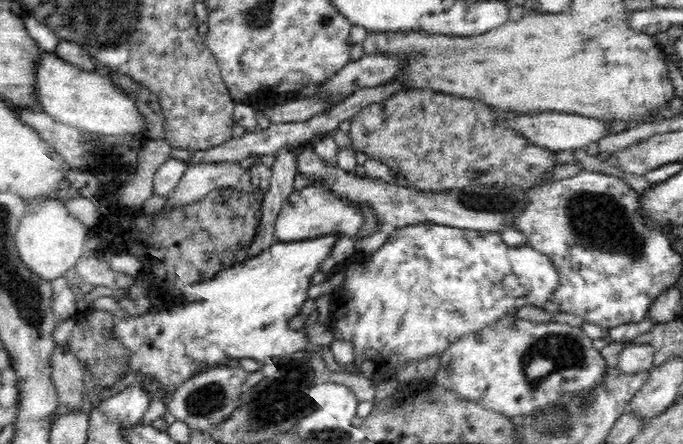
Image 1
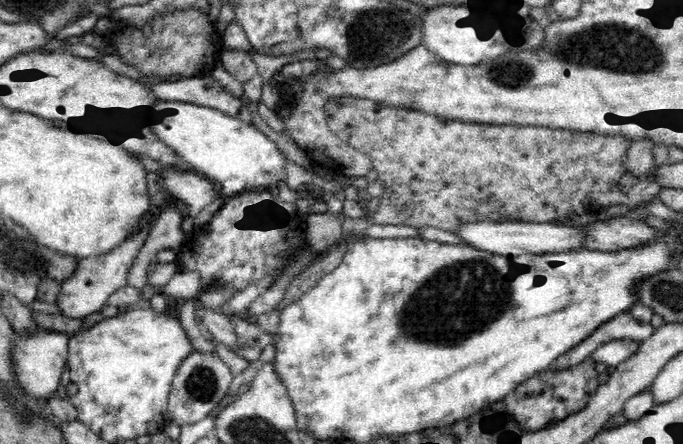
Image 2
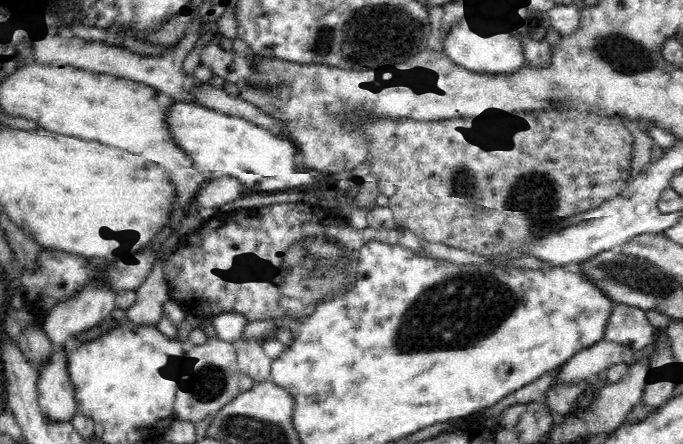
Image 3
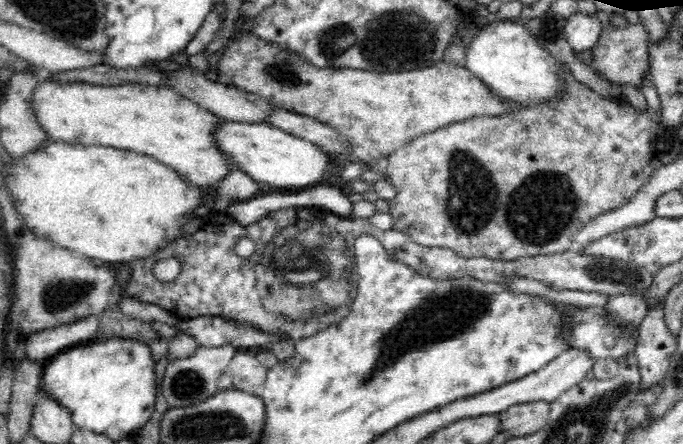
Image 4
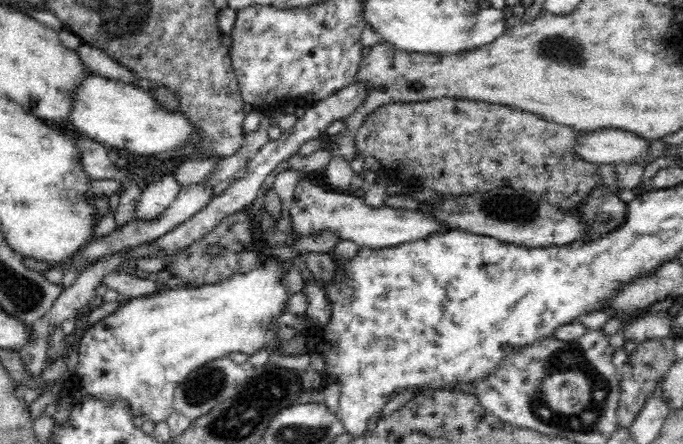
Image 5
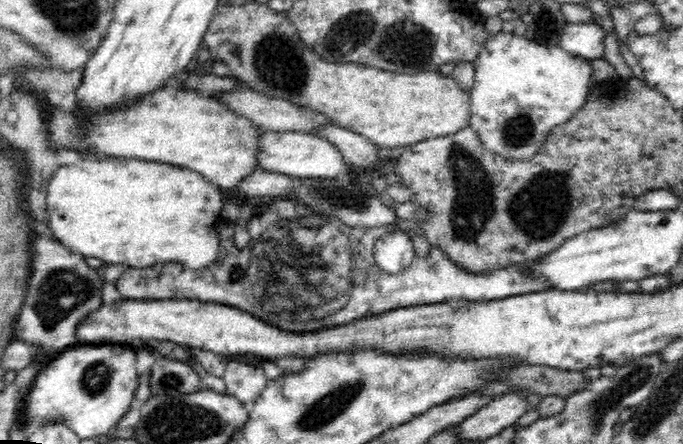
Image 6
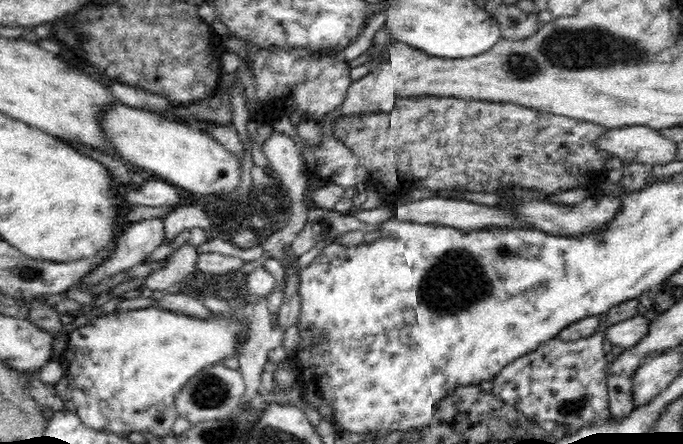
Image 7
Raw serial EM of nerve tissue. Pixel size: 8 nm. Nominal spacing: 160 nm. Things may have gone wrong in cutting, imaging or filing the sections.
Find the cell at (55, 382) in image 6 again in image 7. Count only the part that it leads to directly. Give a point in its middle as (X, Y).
(121, 373)

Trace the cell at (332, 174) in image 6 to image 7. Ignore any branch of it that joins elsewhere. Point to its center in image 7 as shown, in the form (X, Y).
(186, 158)

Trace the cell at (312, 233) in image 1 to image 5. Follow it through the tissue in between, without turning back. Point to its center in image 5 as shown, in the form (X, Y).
(315, 209)

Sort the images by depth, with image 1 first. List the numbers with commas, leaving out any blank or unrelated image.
1, 5, 7, 2, 3, 4, 6

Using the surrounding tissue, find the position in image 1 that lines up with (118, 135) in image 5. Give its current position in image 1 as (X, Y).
(113, 130)

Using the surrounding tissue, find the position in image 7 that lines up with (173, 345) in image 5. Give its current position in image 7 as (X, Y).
(174, 352)

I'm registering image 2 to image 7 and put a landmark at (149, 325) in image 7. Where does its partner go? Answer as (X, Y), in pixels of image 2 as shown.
(151, 321)

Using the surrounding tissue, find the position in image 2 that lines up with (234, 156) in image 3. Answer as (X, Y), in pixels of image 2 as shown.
(247, 159)

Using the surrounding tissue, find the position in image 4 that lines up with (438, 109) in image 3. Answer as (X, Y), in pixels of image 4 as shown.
(447, 110)

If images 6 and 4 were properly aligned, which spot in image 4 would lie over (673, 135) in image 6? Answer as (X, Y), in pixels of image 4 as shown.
(676, 141)

